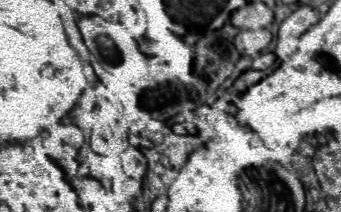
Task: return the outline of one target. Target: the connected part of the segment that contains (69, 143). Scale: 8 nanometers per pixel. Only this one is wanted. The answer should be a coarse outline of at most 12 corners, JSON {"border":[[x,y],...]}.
{"border":[[74,123],[50,127],[44,147],[56,163],[78,157],[84,135]]}

